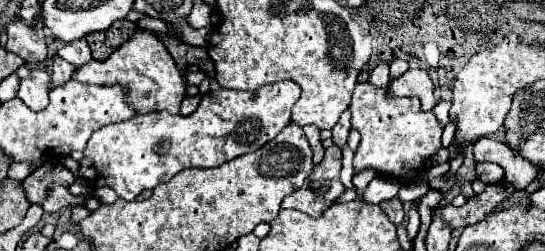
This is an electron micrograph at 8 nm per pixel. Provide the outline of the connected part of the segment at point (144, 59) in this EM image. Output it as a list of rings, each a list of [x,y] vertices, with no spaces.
[[[138,30],[126,44],[114,50],[108,60],[92,59],[88,64],[75,68],[72,79],[81,83],[102,84],[102,86],[128,82],[130,88],[128,100],[138,114],[148,114],[158,110],[178,114],[180,104],[186,98],[186,82],[182,80],[176,62],[168,54],[166,46],[150,30],[142,30],[142,32]]]

